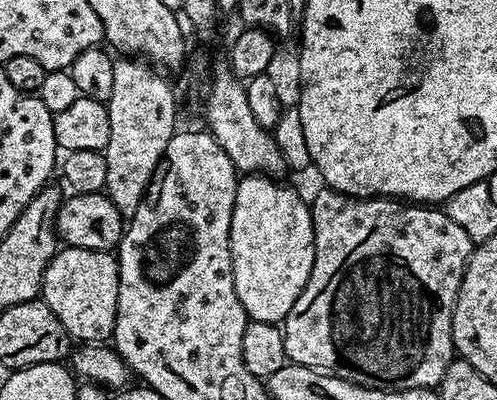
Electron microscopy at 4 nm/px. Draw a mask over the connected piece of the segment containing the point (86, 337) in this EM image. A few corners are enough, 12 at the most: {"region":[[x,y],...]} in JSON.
{"region":[[64,247],[42,300],[77,342],[116,331],[120,262]]}

